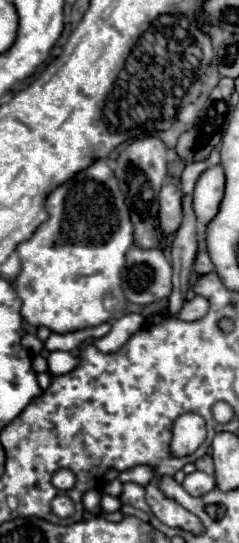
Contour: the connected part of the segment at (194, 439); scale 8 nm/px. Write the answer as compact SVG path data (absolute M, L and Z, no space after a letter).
M185 412L173 422L171 432L173 432L171 444L169 444L171 454L177 458L183 458L193 454L203 444L207 434L207 424L199 414Z

